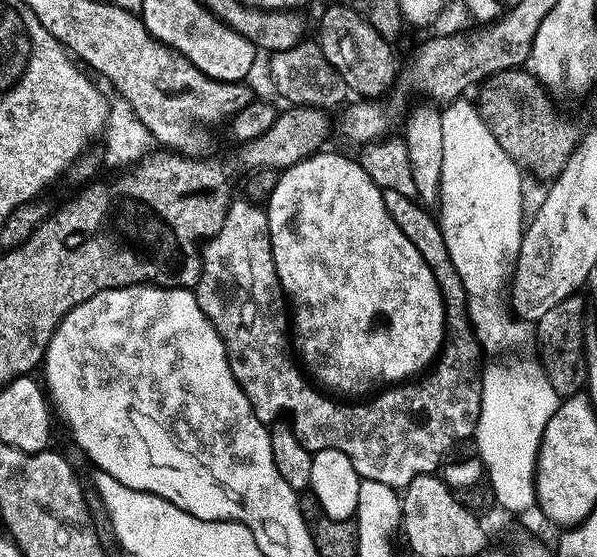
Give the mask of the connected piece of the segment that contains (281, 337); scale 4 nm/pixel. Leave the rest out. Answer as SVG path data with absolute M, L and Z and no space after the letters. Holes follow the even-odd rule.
M246 200L232 201L225 216L225 228L221 228L219 235L202 249L203 275L197 287L197 297L201 306L205 306L201 312L209 312L209 316L219 322L219 334L225 334L223 343L231 371L251 401L252 412L265 424L275 424L280 421L277 412L285 408L291 410L293 416L289 425L300 444L314 456L323 450L323 402L328 395L316 389L301 368L293 368L297 360L287 360L293 353L289 345L289 316L281 316L281 322L275 318L275 328L269 324L275 286L279 282L279 277L273 276L277 268L273 258L269 258L269 250L273 250L273 244L266 209ZM275 376L277 390L267 390Z

